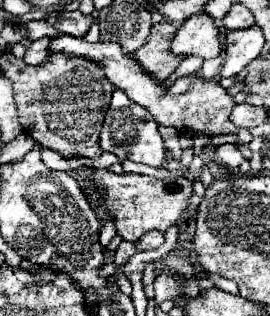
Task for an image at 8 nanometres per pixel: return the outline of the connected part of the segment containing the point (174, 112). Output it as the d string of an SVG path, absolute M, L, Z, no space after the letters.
M59 34L51 42L51 52L67 52L67 54L77 54L77 56L87 56L99 64L103 64L107 72L107 80L121 88L135 104L147 108L155 122L159 126L171 126L177 132L185 130L189 134L207 134L207 136L217 136L217 134L233 134L237 138L237 146L248 146L253 136L249 134L247 128L239 128L231 122L229 114L235 106L233 96L217 82L217 80L205 80L199 74L189 74L177 78L169 88L159 82L155 82L155 76L147 76L139 64L135 64L135 58L131 54L125 54L119 44L115 42L83 42L75 36L63 36Z

